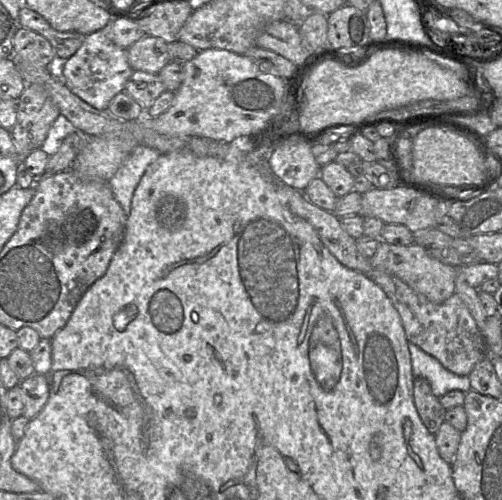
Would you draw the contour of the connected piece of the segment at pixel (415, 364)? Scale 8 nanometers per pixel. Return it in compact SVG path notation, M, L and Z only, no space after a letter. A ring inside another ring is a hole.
M408 342L408 348L413 376L427 379L432 393L437 398L441 398L452 390L459 390L464 393L471 390L468 376L458 376L448 371L436 358L411 342Z

